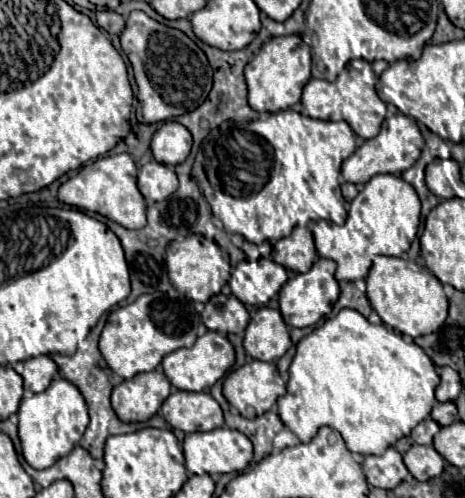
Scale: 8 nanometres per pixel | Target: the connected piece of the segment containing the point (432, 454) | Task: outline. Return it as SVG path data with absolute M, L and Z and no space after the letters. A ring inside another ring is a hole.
M413 445L403 459L417 481L429 481L443 471L443 457L433 449L433 445Z

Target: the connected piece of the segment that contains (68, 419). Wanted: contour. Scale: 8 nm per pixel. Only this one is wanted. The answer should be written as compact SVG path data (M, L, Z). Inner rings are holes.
M63 377L53 379L43 393L23 397L17 415L19 415L19 439L23 447L23 457L33 469L47 469L59 457L71 453L71 449L77 445L89 423L83 395L73 383L69 383Z

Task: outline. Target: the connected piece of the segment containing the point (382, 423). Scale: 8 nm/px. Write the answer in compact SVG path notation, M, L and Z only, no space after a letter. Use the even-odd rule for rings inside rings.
M341 309L333 319L313 329L297 343L297 353L289 367L287 393L277 399L279 417L301 443L309 443L319 427L337 429L351 453L383 455L387 447L407 437L411 429L429 417L435 405L435 387L439 375L427 353L413 343L413 338L389 329L384 323L369 323L355 309Z

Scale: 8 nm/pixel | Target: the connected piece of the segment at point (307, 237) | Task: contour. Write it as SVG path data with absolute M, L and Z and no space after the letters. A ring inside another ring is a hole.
M297 225L291 235L279 239L277 251L273 245L273 259L293 273L305 273L307 269L311 269L315 255L317 251L312 232L305 225Z

